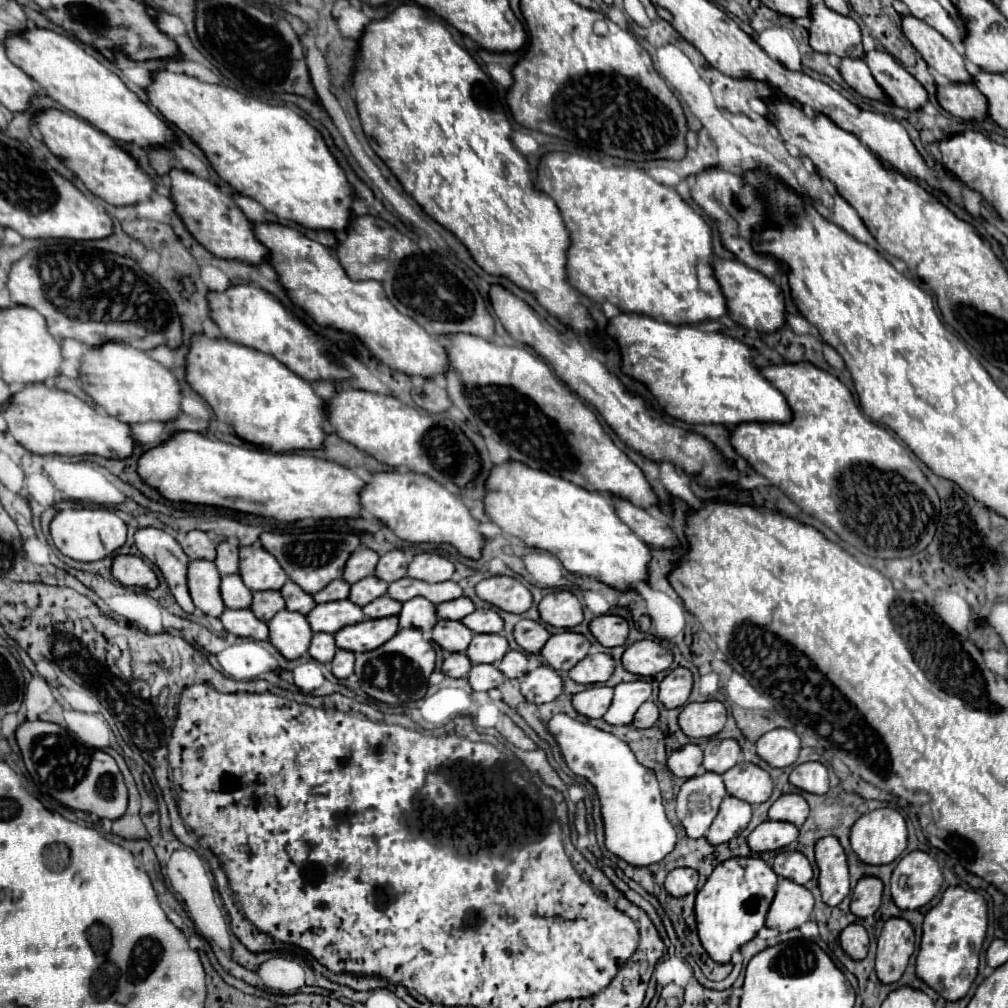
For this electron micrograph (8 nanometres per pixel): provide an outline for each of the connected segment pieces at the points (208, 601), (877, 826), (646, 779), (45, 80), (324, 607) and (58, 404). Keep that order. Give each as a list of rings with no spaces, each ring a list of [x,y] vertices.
[[[197,559],[189,563],[189,593],[197,609],[205,615],[219,617],[225,611],[225,603],[221,599],[221,575],[215,569],[213,561]]]
[[[891,807],[861,815],[851,829],[851,847],[869,865],[887,865],[907,847],[907,823]]]
[[[559,713],[549,721],[549,731],[557,735],[567,767],[575,775],[589,779],[597,789],[605,821],[607,849],[635,867],[663,861],[663,857],[673,851],[677,833],[665,815],[655,773],[635,759],[635,753],[623,739],[581,723],[565,713]]]
[[[31,27],[27,33],[19,33],[19,37],[7,37],[3,47],[7,49],[7,57],[11,57],[11,61],[15,61],[15,65],[19,65],[19,69],[23,69],[39,87],[43,87],[53,101],[95,125],[109,137],[129,141],[139,147],[167,145],[175,141],[163,119],[139,101],[139,97],[131,93],[113,71],[89,55],[71,35]]]
[[[349,599],[343,601],[331,601],[331,603],[319,603],[309,615],[307,621],[315,633],[337,633],[339,629],[347,625],[355,625],[365,621],[365,615],[359,605],[355,605]]]
[[[25,385],[11,395],[7,409],[1,413],[7,421],[5,435],[35,455],[101,455],[109,459],[125,459],[133,453],[133,435],[127,423],[109,415],[99,415],[69,391],[51,389],[49,385]]]

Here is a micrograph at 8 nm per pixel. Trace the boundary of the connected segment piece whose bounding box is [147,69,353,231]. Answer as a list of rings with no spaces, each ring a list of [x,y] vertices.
[[[167,69],[153,71],[147,95],[151,105],[167,121],[171,121],[177,129],[191,137],[191,141],[205,153],[217,175],[227,181],[235,191],[255,199],[279,219],[293,221],[309,229],[343,231],[347,227],[351,217],[353,191],[345,179],[345,173],[337,165],[335,157],[329,153],[321,133],[315,131],[303,117],[299,117],[289,107],[261,103],[253,97],[241,95],[231,87],[205,83],[195,77],[173,73]]]

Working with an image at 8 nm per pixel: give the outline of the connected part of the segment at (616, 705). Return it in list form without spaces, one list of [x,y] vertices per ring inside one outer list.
[[[641,679],[631,683],[619,683],[615,687],[613,703],[609,711],[603,715],[603,719],[611,725],[629,725],[637,709],[649,699],[651,699],[651,683]]]

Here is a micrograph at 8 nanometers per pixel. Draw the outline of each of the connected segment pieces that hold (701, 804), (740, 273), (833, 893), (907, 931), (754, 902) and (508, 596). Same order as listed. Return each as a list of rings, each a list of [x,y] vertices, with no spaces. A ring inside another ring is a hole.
[[[705,771],[681,785],[677,795],[677,817],[689,837],[697,839],[707,833],[725,797],[727,789],[719,773]]]
[[[715,259],[711,263],[715,269],[715,279],[727,297],[727,315],[745,329],[755,329],[761,333],[773,333],[785,323],[785,301],[781,289],[761,275],[759,271],[739,263],[737,259]]]
[[[823,837],[815,845],[819,865],[819,889],[827,905],[839,905],[851,891],[847,855],[837,837]]]
[[[891,917],[881,931],[877,941],[877,963],[875,971],[883,983],[895,983],[901,979],[909,957],[913,955],[915,933],[909,921]]]
[[[731,857],[713,869],[695,901],[699,939],[713,961],[731,961],[731,955],[757,935],[765,925],[765,915],[773,901],[777,883],[777,873],[761,857]]]
[[[489,577],[477,585],[477,595],[509,613],[525,613],[533,605],[531,591],[515,577]]]

